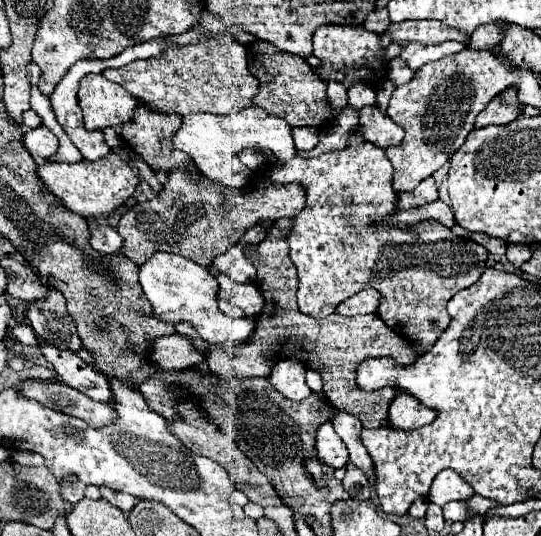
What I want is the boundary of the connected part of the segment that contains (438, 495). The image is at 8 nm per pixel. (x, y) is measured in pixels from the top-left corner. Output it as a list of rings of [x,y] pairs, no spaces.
[[[442,470],[436,474],[436,478],[430,484],[428,500],[438,502],[450,502],[450,500],[466,500],[474,494],[474,490],[454,472],[454,470]]]

